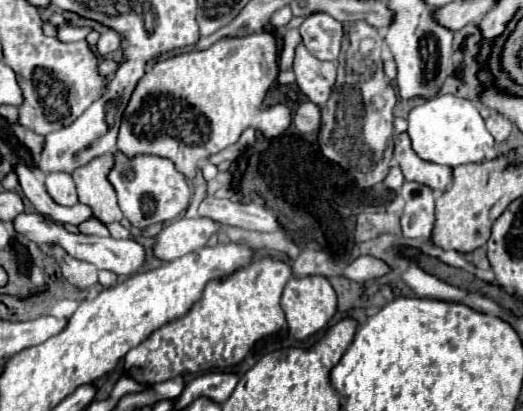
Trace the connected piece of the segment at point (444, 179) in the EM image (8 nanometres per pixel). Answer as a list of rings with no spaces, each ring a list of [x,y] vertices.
[[[407,133],[395,135],[393,157],[397,163],[401,163],[401,171],[407,181],[417,181],[417,183],[423,183],[423,185],[427,185],[431,189],[439,189],[439,191],[443,191],[453,181],[449,167],[423,161],[421,157],[417,157],[413,153]]]

